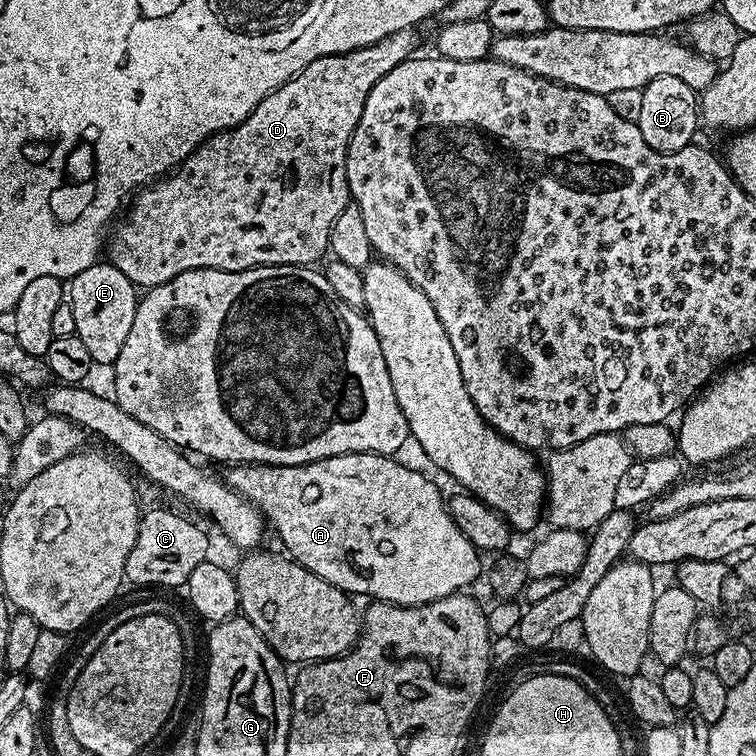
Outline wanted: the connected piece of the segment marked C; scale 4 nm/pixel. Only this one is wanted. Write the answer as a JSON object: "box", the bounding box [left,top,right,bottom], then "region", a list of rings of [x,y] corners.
{"box":[125,508,209,588],"region":[[[152,508],[143,513],[138,526],[138,538],[130,550],[130,558],[126,558],[125,577],[136,584],[149,584],[152,588],[176,588],[187,585],[190,570],[198,566],[209,555],[208,536],[196,524],[191,524],[184,516],[171,512],[168,508]]]}

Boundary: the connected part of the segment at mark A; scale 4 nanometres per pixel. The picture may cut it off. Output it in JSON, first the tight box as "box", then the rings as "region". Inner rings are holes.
{"box":[222,452,481,606],"region":[[[351,452],[341,456],[331,456],[315,460],[309,464],[234,464],[225,467],[222,472],[222,479],[225,484],[230,485],[242,498],[246,498],[264,517],[265,521],[276,531],[278,539],[284,543],[283,551],[295,563],[318,574],[318,578],[326,578],[330,586],[338,586],[338,590],[347,592],[353,597],[372,596],[373,601],[385,604],[403,604],[405,606],[419,606],[429,604],[438,598],[452,596],[455,592],[468,590],[476,580],[480,572],[481,553],[462,534],[462,530],[454,522],[454,518],[448,513],[445,493],[440,493],[440,488],[432,480],[427,480],[416,468],[407,468],[399,464],[392,456],[380,456],[377,452]]]}

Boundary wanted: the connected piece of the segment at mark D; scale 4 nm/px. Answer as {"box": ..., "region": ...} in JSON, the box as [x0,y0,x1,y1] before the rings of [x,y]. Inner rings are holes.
{"box":[110,28,420,290],"region":[[[416,28],[398,30],[365,48],[359,48],[353,52],[334,54],[333,56],[323,56],[314,62],[310,62],[310,66],[303,68],[297,76],[291,76],[285,84],[278,86],[278,90],[274,90],[269,96],[262,98],[262,102],[258,102],[256,109],[236,128],[226,132],[215,132],[213,136],[208,137],[204,143],[197,146],[196,150],[189,154],[179,166],[173,168],[168,175],[159,177],[153,180],[151,184],[139,189],[131,197],[130,203],[123,213],[123,216],[125,215],[124,221],[122,221],[123,216],[119,221],[119,224],[121,224],[120,229],[116,232],[116,240],[120,243],[120,249],[113,256],[110,256],[112,265],[118,270],[122,270],[122,274],[126,274],[126,278],[130,278],[132,284],[144,290],[162,286],[178,274],[189,272],[195,268],[241,272],[247,268],[274,266],[275,264],[278,266],[290,266],[291,264],[315,265],[317,263],[315,260],[323,252],[325,254],[329,251],[331,228],[334,226],[335,219],[342,214],[343,208],[350,203],[348,179],[346,178],[346,154],[348,153],[350,138],[358,126],[358,118],[362,118],[366,98],[370,94],[370,90],[374,90],[378,78],[390,74],[390,70],[394,70],[394,66],[413,59],[415,52],[412,51],[420,44],[416,34],[418,34]]]}

